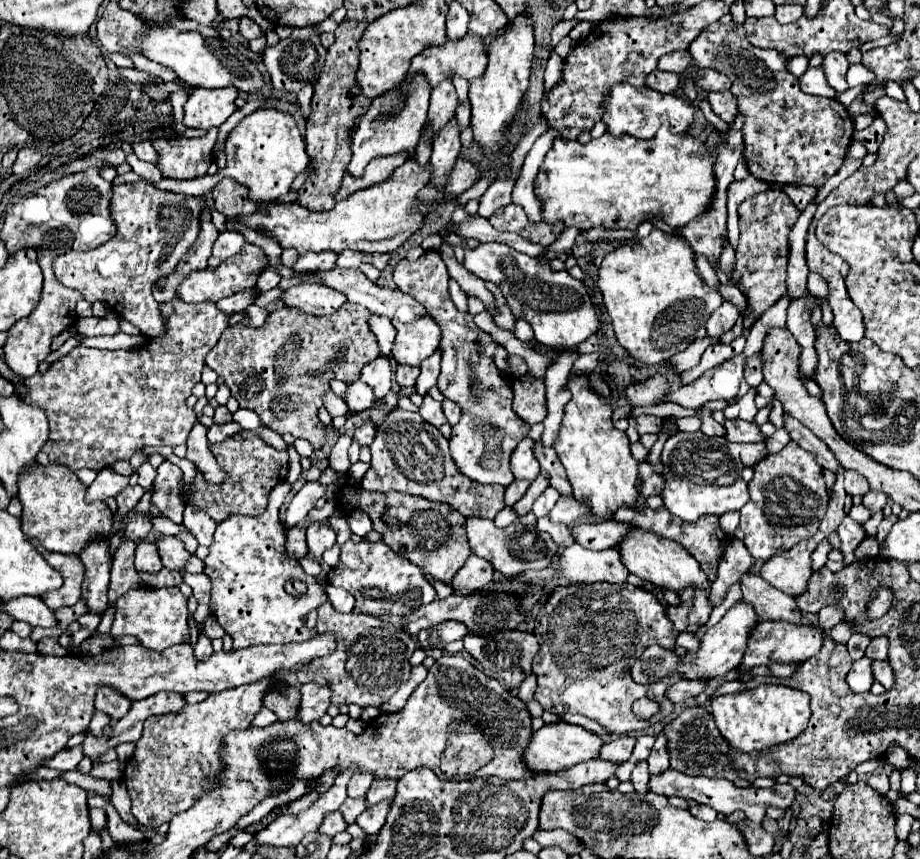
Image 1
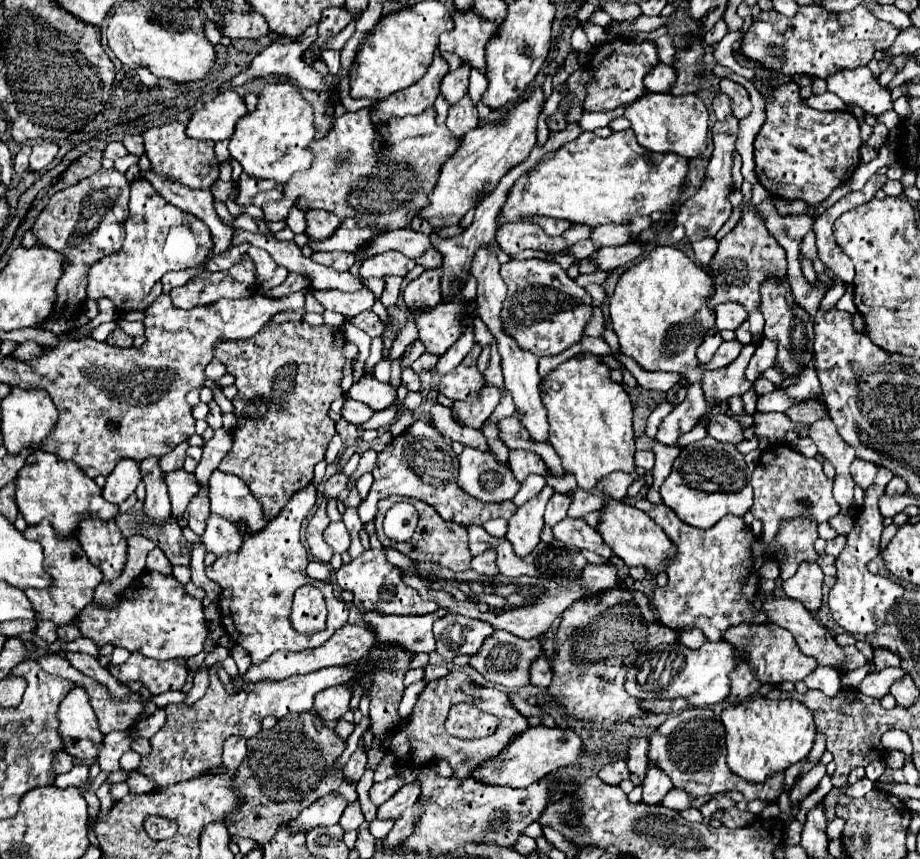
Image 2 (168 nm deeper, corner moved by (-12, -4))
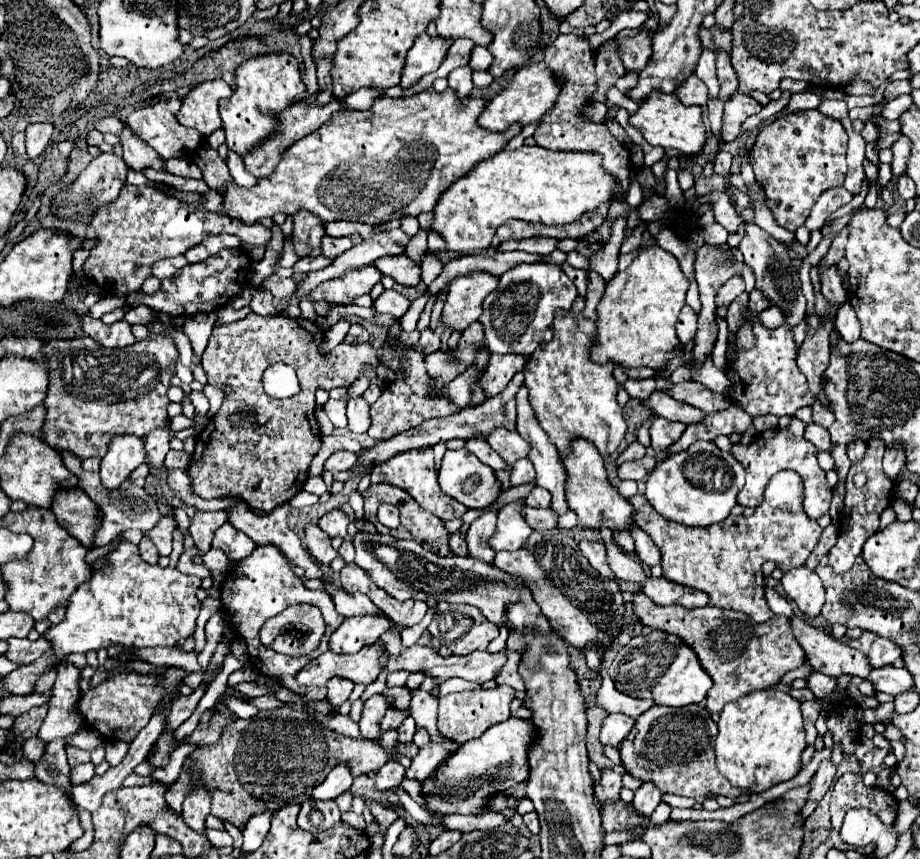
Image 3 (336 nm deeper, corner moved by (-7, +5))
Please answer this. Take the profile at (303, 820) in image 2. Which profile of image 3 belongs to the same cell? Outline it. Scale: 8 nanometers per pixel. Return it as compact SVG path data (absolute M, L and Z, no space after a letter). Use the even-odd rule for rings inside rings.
M339 764L335 766L329 776L325 778L323 784L319 784L315 790L313 790L313 798L315 800L333 800L337 798L341 792L349 790L351 784L353 784L353 776L349 772L349 764Z

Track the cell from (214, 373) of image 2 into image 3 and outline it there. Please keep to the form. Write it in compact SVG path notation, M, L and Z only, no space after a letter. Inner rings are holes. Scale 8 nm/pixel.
M215 312L197 314L193 318L187 318L185 324L183 324L183 332L189 336L191 346L193 346L193 354L197 358L201 358L201 354L203 354L203 350L207 346L207 340L211 336L213 324L215 324Z

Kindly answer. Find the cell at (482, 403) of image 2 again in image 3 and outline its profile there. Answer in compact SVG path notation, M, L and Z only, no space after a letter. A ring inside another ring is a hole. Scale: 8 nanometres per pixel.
M493 354L491 356L491 366L487 368L487 374L483 376L483 390L487 390L487 396L497 396L505 390L505 386L511 382L511 378L523 370L527 362L527 356L501 356L501 354Z

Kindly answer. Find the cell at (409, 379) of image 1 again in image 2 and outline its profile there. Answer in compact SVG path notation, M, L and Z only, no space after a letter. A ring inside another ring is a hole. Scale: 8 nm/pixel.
M422 353L412 365L410 365L410 369L416 373L416 375L422 375L424 371L432 371L434 369L434 365L436 365L436 355L428 355L428 353Z

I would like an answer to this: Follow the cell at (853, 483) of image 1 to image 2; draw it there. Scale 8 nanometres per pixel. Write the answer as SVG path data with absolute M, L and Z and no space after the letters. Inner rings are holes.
M854 459L850 471L852 471L852 477L854 477L856 485L866 491L874 483L878 467L874 463L868 463L868 461L862 461L862 459Z

